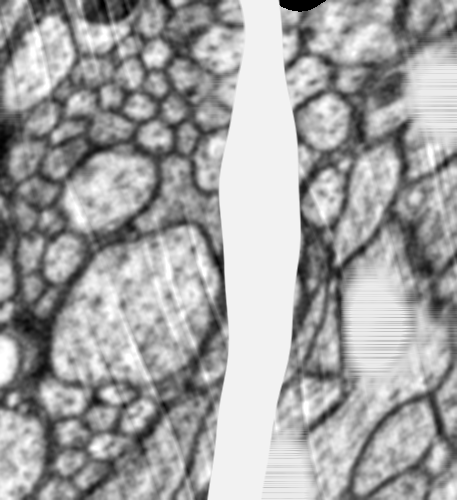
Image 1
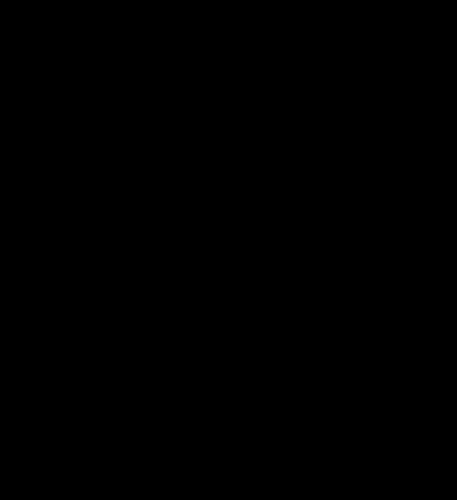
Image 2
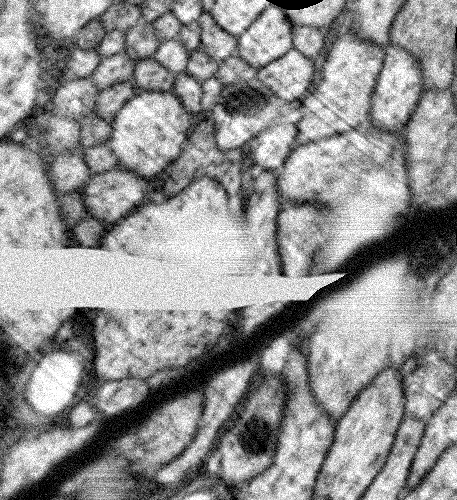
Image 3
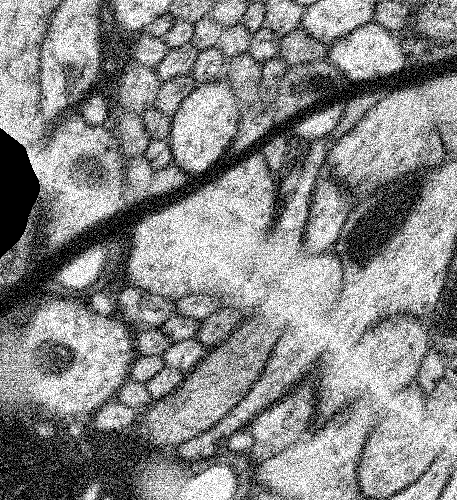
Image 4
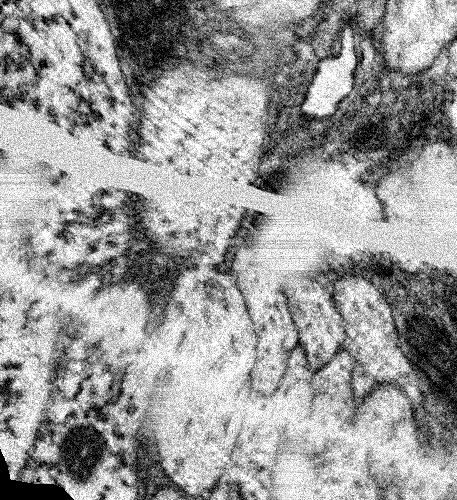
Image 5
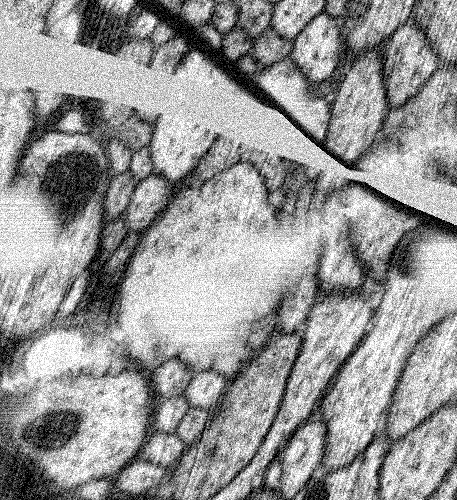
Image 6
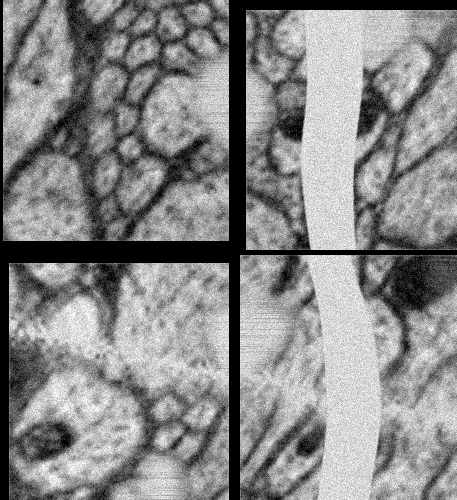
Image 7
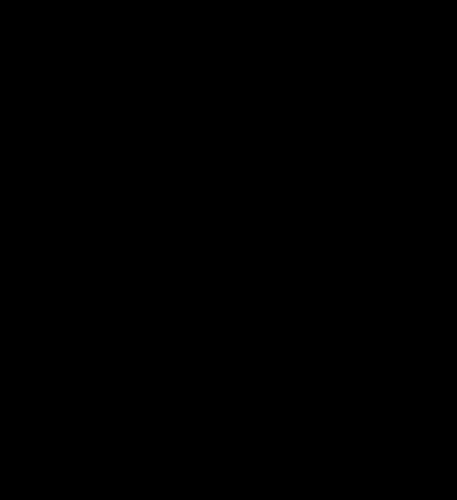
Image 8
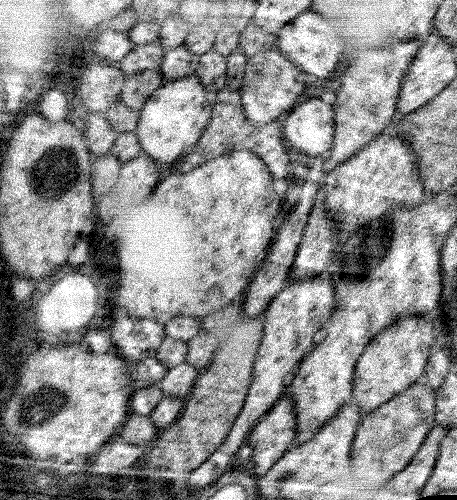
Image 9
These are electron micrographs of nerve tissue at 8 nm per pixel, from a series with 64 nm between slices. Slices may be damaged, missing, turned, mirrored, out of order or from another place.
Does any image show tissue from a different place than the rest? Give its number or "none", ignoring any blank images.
5

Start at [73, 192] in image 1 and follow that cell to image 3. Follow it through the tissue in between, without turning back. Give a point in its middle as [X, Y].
[151, 131]

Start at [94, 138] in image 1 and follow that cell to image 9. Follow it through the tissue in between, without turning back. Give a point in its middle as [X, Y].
[180, 63]

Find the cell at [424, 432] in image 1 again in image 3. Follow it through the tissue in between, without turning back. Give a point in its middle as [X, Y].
[355, 341]

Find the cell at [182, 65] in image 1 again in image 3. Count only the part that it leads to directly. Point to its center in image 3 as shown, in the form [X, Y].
[215, 43]

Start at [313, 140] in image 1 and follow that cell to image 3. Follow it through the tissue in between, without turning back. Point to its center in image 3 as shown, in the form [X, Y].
[288, 78]

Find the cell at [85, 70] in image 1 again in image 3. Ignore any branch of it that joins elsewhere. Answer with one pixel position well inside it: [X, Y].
[120, 17]

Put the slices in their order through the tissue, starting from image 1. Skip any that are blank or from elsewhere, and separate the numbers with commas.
1, 6, 9, 4, 7, 3

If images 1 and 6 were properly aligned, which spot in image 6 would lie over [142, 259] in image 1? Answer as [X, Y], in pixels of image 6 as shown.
[204, 209]

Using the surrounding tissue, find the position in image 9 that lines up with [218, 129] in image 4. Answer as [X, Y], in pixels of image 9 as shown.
[191, 114]

